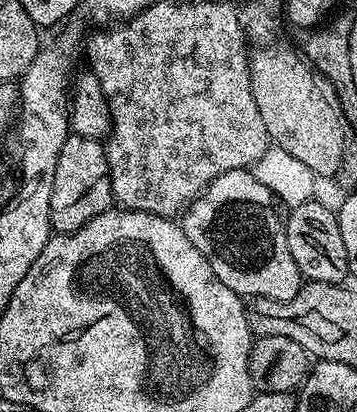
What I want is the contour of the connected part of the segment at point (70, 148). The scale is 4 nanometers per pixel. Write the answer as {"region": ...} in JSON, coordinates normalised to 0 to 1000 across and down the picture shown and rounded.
{"region":[[[196,325],[162,374],[162,403],[151,403],[151,442],[140,461],[148,566],[213,563],[241,549],[241,539],[275,529],[275,519],[305,512],[317,495],[300,357],[263,335]]]}

